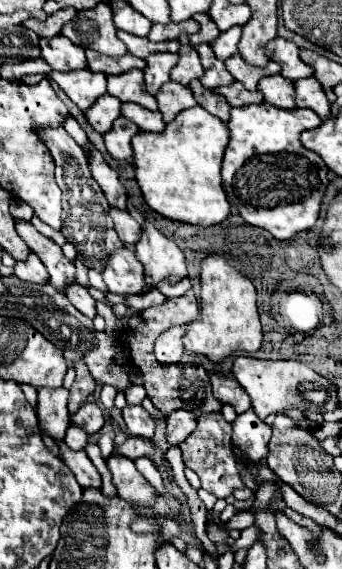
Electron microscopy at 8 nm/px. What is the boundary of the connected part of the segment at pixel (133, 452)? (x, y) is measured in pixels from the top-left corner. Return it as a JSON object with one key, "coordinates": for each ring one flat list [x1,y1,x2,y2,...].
{"coordinates":[[127,437,127,441,121,447,115,447,117,455,137,459,137,457,149,457,155,465,163,465,161,449,155,447,153,439,139,439,139,437]]}

